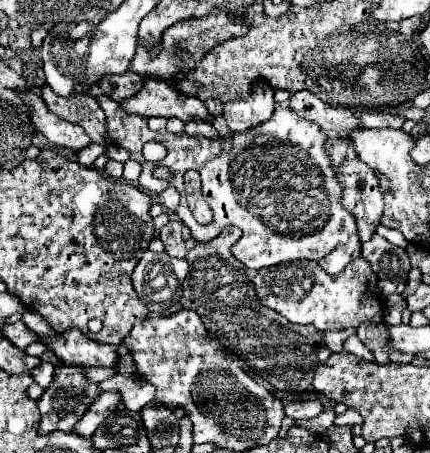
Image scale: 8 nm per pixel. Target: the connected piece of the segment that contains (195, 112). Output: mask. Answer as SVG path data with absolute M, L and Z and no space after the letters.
M148 79L140 93L122 101L122 109L128 113L138 113L142 117L176 117L184 123L206 121L212 123L214 117L208 113L206 105L198 97L182 95L168 83Z

